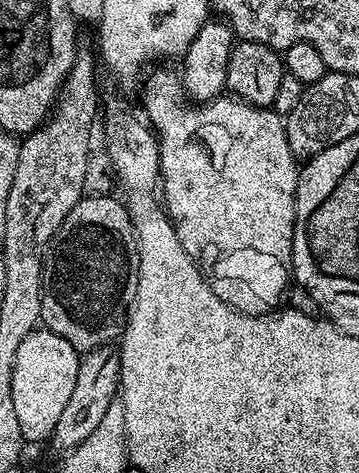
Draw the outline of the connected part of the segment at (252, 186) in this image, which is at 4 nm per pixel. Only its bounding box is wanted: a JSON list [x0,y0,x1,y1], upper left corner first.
[143,67,300,316]

